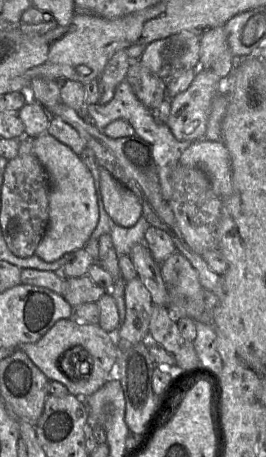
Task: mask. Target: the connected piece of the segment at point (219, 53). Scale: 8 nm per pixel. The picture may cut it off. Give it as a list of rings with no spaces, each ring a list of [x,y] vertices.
[[[224,27],[208,29],[200,36],[199,68],[213,72],[223,81],[232,73],[233,55],[227,43]]]

